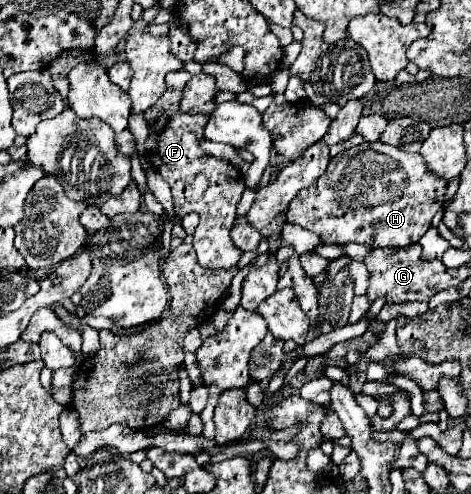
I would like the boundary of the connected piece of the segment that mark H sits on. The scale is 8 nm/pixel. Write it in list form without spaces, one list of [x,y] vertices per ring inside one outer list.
[[[382,141],[362,143],[330,159],[324,175],[292,199],[286,219],[320,233],[324,243],[408,247],[430,229],[446,187],[448,181],[432,173],[420,153],[406,153]]]

